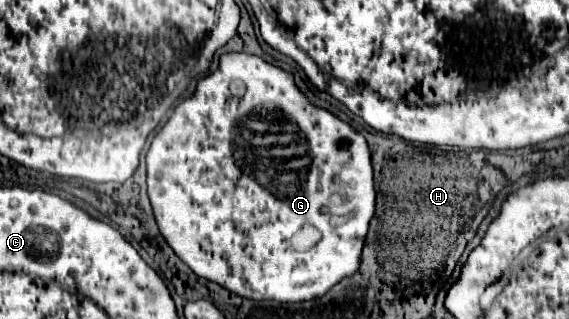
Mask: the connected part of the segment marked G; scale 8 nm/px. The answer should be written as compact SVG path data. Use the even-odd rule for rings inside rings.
M244 52L222 54L218 68L198 82L196 92L178 104L170 120L154 136L150 150L146 154L146 164L148 164L148 196L154 208L156 222L166 242L172 246L176 256L192 268L194 274L208 278L212 282L218 282L238 296L248 296L254 300L302 302L304 298L316 298L320 294L326 294L328 288L340 282L340 278L346 278L348 274L352 274L352 270L356 270L356 266L360 264L360 250L364 246L364 238L366 238L368 224L374 212L374 202L376 202L368 144L358 132L354 132L340 118L336 118L334 114L322 108L314 108L300 94L300 90L294 84L294 78L288 72L266 64L260 56L252 56Z

